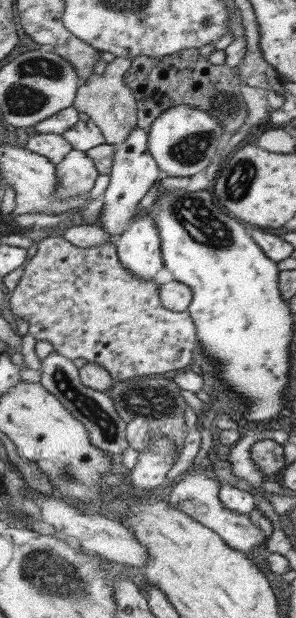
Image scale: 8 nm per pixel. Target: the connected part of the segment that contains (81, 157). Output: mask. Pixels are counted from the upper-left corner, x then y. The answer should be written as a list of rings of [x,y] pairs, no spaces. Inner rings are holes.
[[[73,150],[62,163],[57,165],[58,180],[58,196],[60,198],[76,198],[76,196],[82,196],[89,191],[92,192],[96,179],[100,177],[101,173],[98,171],[94,159],[90,158],[90,155],[86,152]]]

